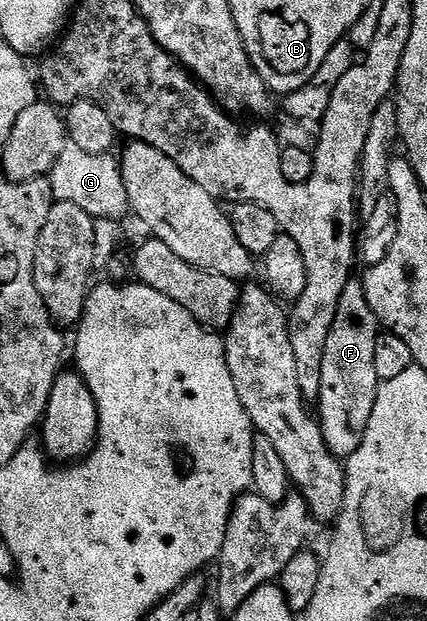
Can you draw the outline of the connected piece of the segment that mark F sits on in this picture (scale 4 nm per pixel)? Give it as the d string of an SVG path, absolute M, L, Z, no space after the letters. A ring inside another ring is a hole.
M352 279L340 295L335 319L325 343L321 363L321 385L317 412L325 446L338 460L345 461L359 449L375 406L378 386L373 356L380 326L368 305L367 295L359 280Z

